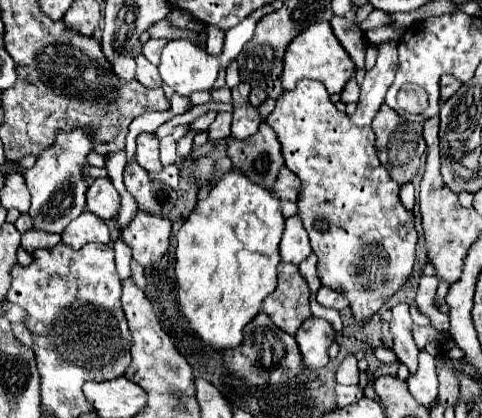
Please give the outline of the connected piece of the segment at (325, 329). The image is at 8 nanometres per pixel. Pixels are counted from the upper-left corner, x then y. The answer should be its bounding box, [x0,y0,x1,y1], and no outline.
[295,316,335,368]

